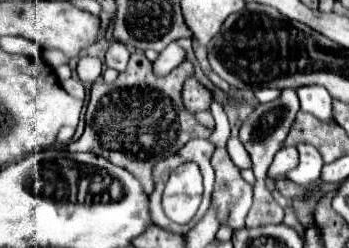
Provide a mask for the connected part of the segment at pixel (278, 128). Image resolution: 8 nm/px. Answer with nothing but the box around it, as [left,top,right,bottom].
[239,88,299,228]

